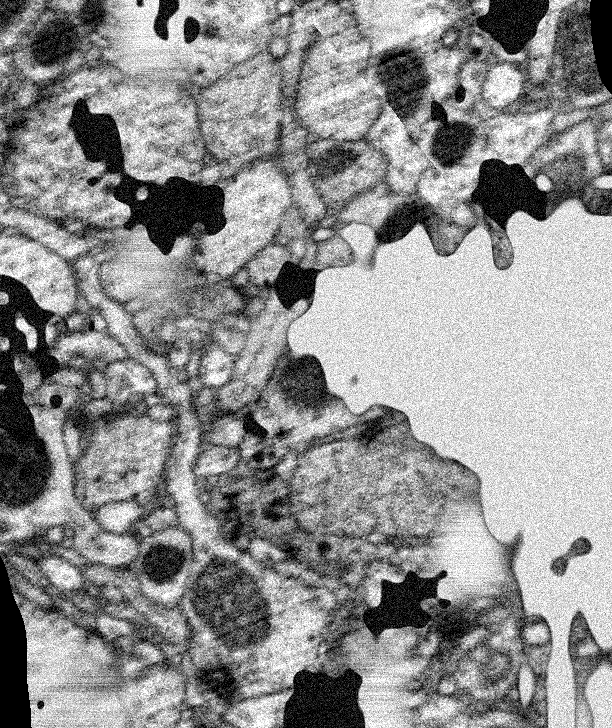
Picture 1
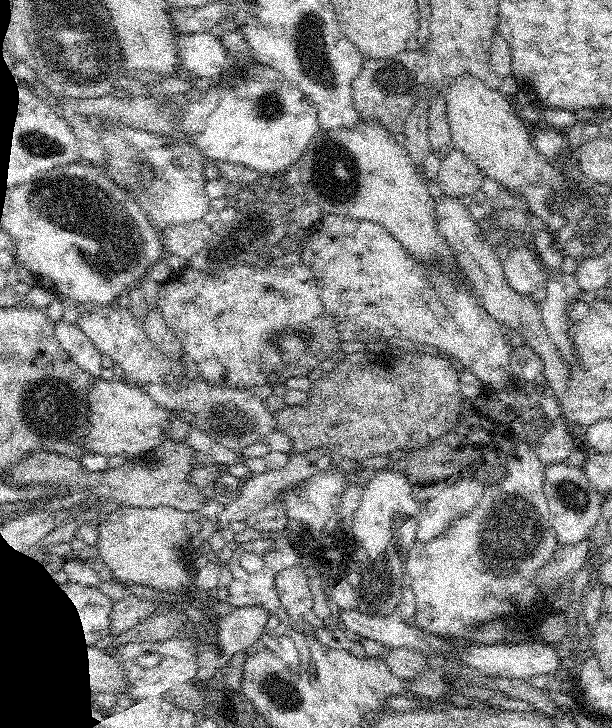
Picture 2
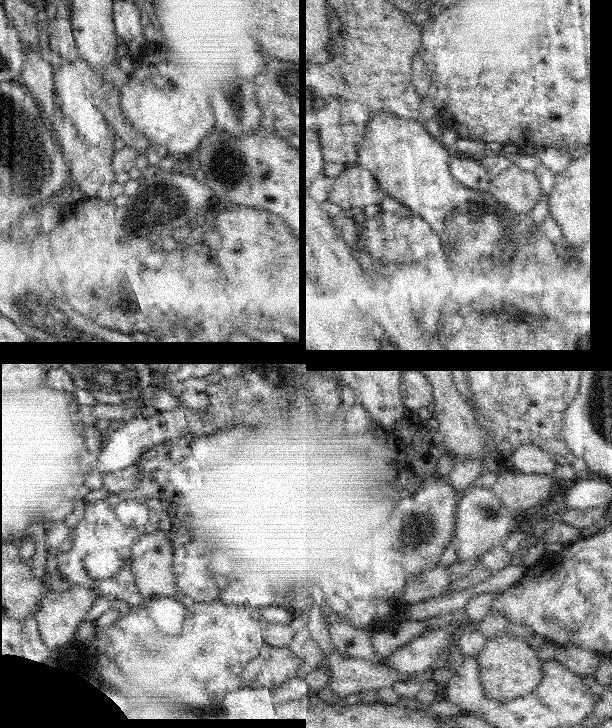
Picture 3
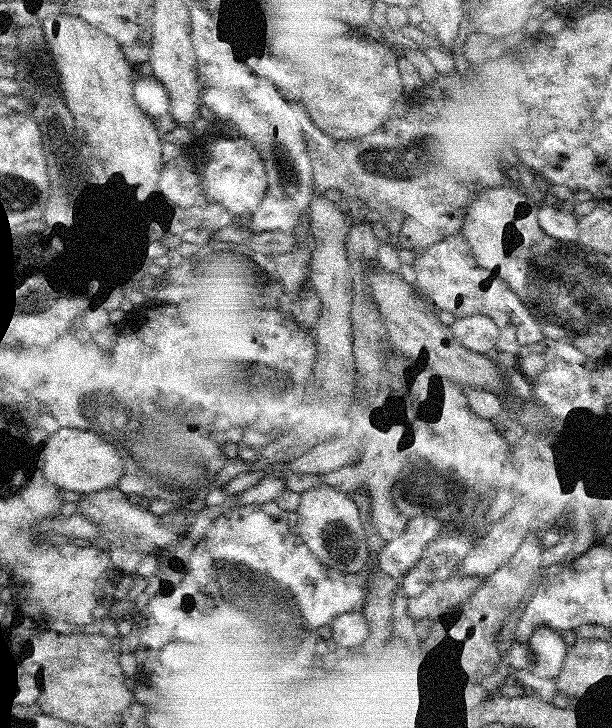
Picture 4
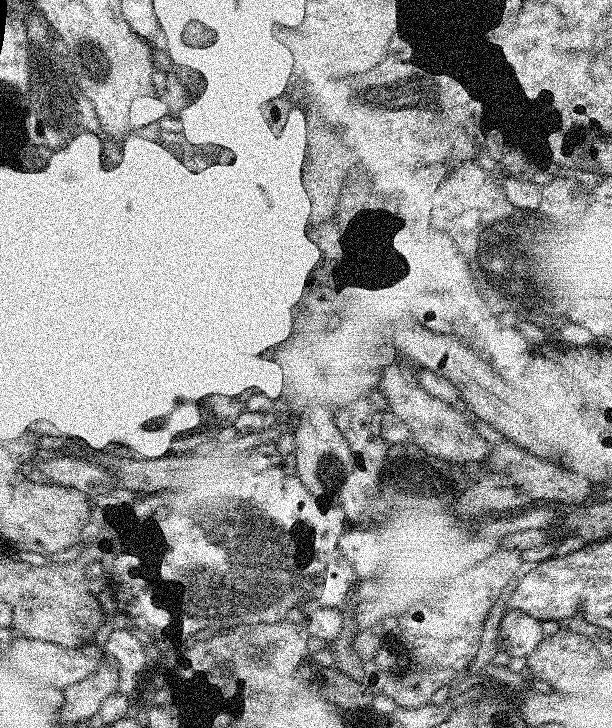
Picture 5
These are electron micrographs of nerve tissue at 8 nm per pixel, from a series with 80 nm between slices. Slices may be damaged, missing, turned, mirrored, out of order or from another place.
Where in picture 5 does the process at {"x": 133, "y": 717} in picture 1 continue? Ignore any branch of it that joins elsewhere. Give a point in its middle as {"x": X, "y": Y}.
{"x": 564, "y": 659}

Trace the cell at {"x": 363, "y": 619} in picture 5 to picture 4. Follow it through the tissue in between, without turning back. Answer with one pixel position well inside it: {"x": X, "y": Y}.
{"x": 442, "y": 597}

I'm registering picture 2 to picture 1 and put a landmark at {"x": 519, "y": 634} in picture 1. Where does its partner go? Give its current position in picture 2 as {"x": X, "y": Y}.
{"x": 268, "y": 563}

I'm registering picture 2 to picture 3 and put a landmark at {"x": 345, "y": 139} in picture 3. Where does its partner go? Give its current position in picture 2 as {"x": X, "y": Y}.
{"x": 442, "y": 120}

